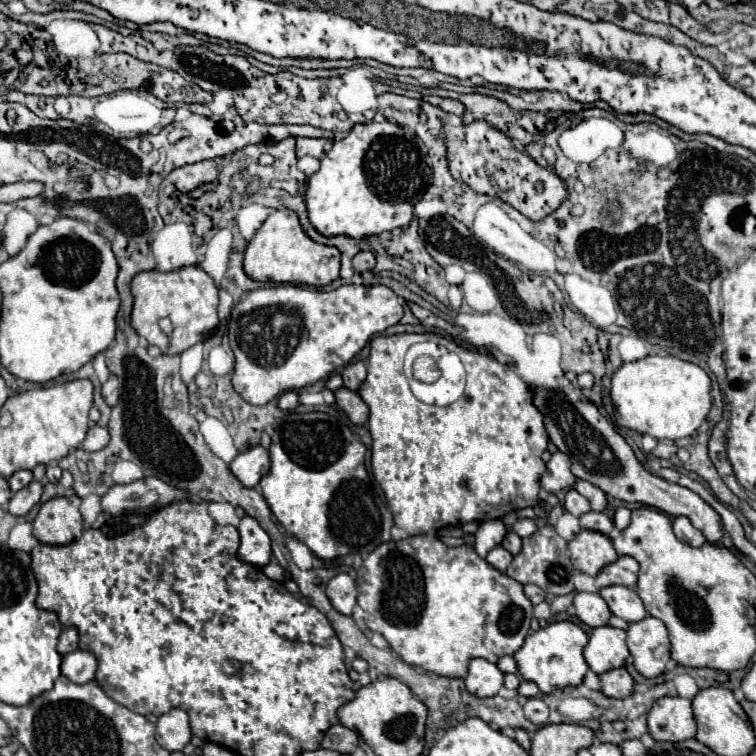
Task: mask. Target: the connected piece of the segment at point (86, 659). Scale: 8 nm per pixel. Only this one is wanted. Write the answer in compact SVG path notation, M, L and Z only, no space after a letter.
M76 650L62 658L62 674L76 684L84 684L96 676L98 660L88 650Z

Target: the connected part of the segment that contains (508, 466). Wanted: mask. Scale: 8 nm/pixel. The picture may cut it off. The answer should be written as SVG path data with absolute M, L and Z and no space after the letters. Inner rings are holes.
M392 334L376 336L370 342L368 376L358 394L370 408L368 430L372 434L372 474L386 494L394 524L410 532L410 536L436 532L444 526L462 526L464 522L496 520L514 510L536 506L540 494L540 474L544 474L542 454L548 448L548 432L544 430L544 414L532 402L532 388L514 372L512 366L500 364L496 358L460 346L456 340L426 334ZM434 342L460 356L466 368L466 390L462 398L448 406L432 406L420 402L410 392L410 382L402 372L402 362L410 346Z

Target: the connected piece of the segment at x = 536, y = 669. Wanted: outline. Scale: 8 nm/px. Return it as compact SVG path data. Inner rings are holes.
M554 622L546 628L540 628L538 632L526 636L524 646L514 654L518 662L518 670L522 678L534 680L540 688L540 692L550 694L556 688L564 690L566 686L578 686L582 684L586 672L590 670L582 650L588 644L588 634L574 622Z

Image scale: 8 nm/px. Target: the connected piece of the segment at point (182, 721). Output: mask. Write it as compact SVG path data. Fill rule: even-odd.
M172 708L170 712L162 714L156 722L156 740L162 748L174 752L182 750L192 738L188 714L180 708Z

